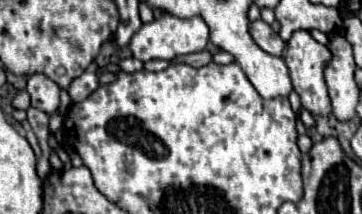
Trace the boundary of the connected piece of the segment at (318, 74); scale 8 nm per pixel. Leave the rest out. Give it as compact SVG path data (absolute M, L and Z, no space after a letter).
M297 30L291 36L291 40L287 42L285 56L283 56L283 60L285 60L287 68L289 68L291 80L293 80L293 90L301 98L301 106L305 110L309 110L315 118L317 116L327 116L331 112L331 102L329 102L329 96L327 96L325 80L323 80L323 68L325 68L329 58L331 58L329 50L323 44L315 42L307 30Z

